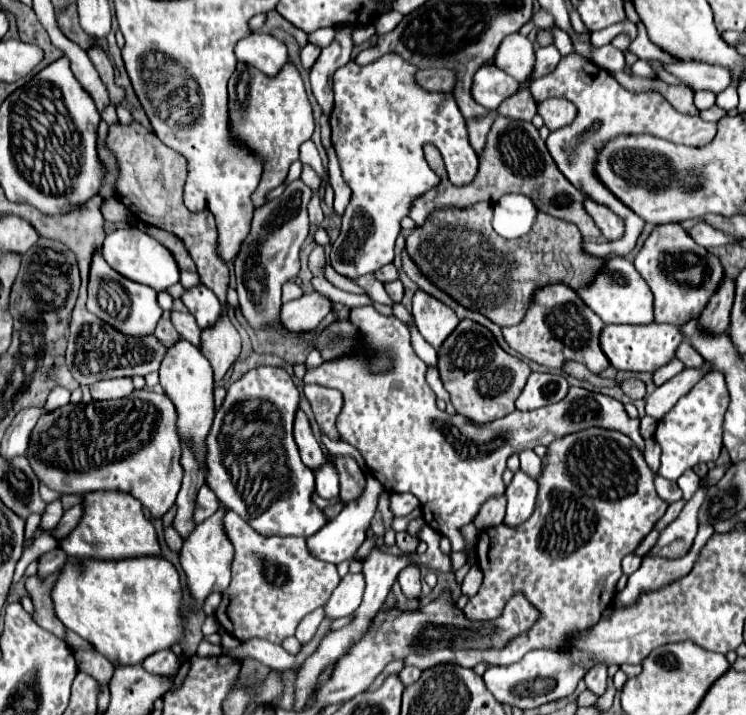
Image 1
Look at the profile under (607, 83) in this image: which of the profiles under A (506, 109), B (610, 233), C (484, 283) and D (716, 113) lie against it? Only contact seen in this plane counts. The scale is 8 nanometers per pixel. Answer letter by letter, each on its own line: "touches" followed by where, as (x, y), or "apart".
A: touches (532, 95)
B: touches (614, 212)
C: touches (589, 254)
D: touches (705, 120)

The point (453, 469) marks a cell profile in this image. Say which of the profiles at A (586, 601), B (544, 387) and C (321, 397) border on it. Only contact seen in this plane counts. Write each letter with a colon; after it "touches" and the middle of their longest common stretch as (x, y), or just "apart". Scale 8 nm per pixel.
A: touches (602, 428)
B: touches (546, 405)
C: touches (342, 402)

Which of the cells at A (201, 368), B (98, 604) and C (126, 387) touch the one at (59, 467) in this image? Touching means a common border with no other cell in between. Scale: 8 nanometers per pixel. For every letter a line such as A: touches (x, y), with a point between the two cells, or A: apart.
A: touches (175, 409)
B: apart
C: touches (115, 398)

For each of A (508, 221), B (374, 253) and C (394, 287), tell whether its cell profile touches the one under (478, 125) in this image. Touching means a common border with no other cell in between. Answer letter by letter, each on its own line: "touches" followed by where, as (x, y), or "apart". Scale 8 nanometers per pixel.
A: apart
B: touches (468, 138)
C: apart

